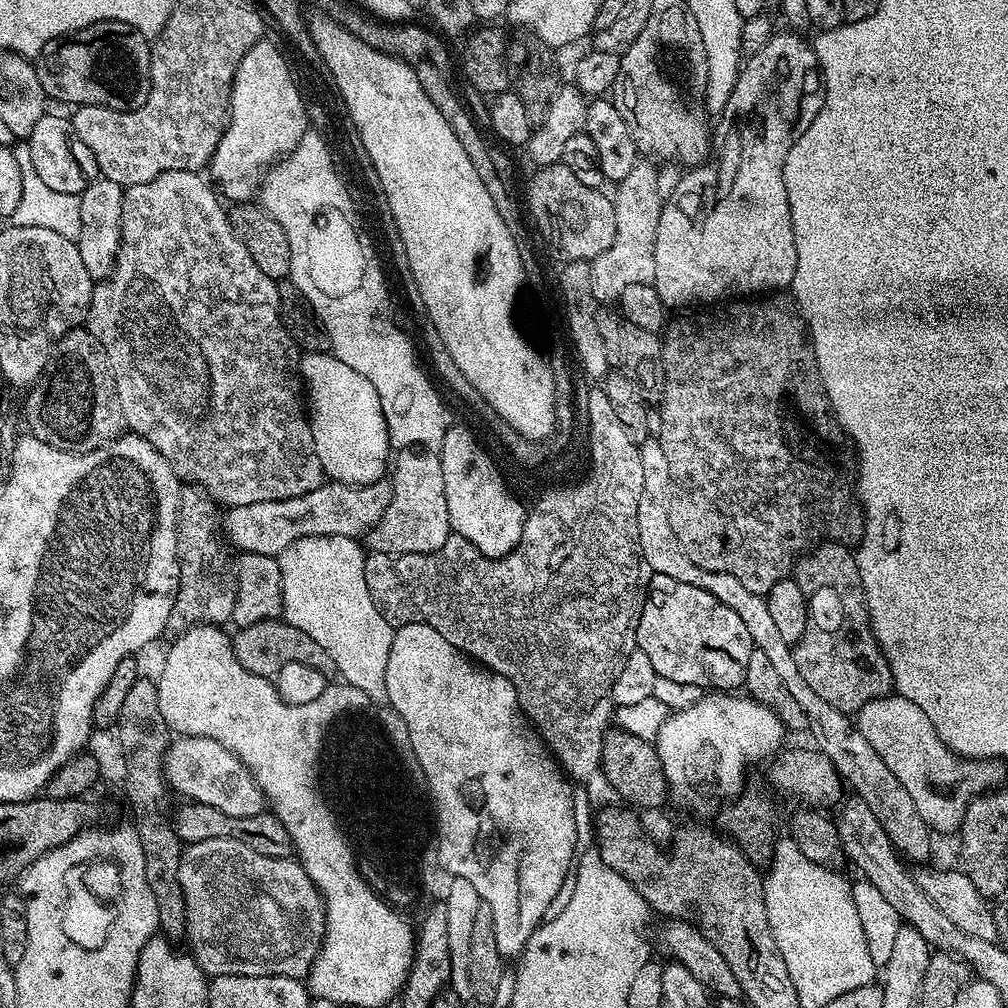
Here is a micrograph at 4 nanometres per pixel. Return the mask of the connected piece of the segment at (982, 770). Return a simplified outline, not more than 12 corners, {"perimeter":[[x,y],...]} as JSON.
{"perimeter":[[902,695],[855,713],[933,833],[955,833],[968,775],[1000,776],[988,758],[951,752]]}

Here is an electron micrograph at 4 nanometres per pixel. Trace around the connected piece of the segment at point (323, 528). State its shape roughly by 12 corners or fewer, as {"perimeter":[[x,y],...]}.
{"perimeter":[[325,482],[274,514],[296,537],[360,538],[388,505],[390,484]]}

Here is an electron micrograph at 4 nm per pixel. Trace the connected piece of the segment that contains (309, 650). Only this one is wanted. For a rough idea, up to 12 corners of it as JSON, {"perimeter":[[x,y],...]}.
{"perimeter":[[283,618],[237,627],[234,658],[275,678],[290,662],[325,674],[330,654]]}

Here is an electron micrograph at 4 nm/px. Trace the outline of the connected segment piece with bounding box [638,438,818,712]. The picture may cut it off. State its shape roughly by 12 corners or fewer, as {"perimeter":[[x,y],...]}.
{"perimeter":[[640,440],[638,542],[658,576],[714,594],[750,630],[788,700],[818,698],[763,595],[682,550],[668,517],[670,466]]}

